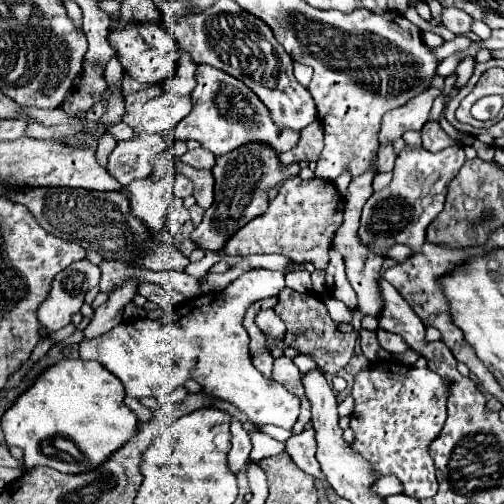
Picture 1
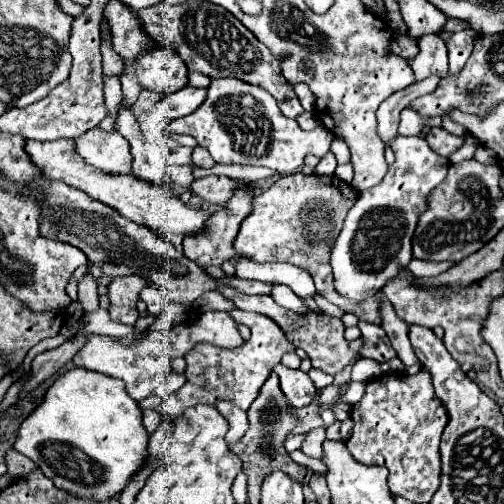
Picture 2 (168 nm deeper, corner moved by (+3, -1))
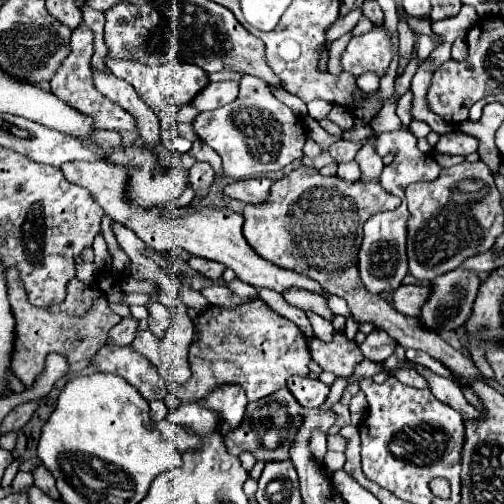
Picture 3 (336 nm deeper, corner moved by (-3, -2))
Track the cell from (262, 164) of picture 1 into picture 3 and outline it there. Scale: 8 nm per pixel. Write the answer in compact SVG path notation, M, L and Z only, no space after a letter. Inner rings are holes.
M192 256L192 258L188 260L188 264L190 264L192 270L196 270L196 272L200 272L202 276L208 276L208 278L220 278L222 272L224 272L224 266L222 266L222 264L210 262L210 260L204 260L204 258L196 258L196 256Z

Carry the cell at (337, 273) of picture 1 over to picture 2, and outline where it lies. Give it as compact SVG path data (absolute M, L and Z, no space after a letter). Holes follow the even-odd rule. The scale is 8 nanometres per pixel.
M398 135L390 147L396 161L376 187L360 193L356 205L348 211L344 229L336 237L330 253L334 289L352 301L364 301L374 295L410 263L416 221L428 207L428 193L444 181L450 167L450 161L436 155L422 137Z

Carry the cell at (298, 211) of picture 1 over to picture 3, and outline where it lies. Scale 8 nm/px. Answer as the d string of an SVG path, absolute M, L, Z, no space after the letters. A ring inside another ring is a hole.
M300 166L274 182L270 198L264 204L248 204L244 208L244 238L264 260L280 268L296 270L298 274L320 282L328 294L344 298L358 322L374 322L402 348L422 350L434 360L446 364L446 368L454 374L456 384L466 394L466 400L482 410L482 402L478 394L474 394L472 384L476 380L484 382L486 378L474 366L470 356L452 348L436 330L426 330L420 322L416 322L416 318L398 314L382 296L368 294L358 278L358 250L362 244L362 226L366 218L398 206L400 200L384 192L380 188L380 180L348 182L338 176L326 178L316 168Z

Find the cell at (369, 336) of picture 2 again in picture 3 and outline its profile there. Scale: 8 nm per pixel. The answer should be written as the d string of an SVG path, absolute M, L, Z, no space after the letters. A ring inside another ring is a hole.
M372 330L366 340L360 344L362 354L368 360L386 360L390 354L394 354L396 342L384 332L384 330Z

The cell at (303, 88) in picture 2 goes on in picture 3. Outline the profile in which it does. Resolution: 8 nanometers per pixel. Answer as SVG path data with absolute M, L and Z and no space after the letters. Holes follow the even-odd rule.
M312 100L312 102L308 102L308 114L310 114L314 120L326 118L330 110L332 110L332 104L330 104L330 102L324 102L324 100Z

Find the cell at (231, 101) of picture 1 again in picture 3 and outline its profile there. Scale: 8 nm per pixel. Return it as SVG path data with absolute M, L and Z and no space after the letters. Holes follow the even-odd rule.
M242 76L238 98L222 108L198 114L192 126L200 140L222 158L224 174L232 180L276 172L304 156L302 146L306 134L302 120L286 104L272 96L268 84L256 76Z

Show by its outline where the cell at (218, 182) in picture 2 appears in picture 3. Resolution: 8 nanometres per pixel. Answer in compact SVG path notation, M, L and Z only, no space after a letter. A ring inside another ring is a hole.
M256 176L256 178L248 178L248 180L230 182L224 188L224 194L240 200L244 204L262 204L270 196L270 186L272 186L270 178Z

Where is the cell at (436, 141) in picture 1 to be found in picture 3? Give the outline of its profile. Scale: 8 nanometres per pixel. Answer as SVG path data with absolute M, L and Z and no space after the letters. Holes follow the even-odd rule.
M454 130L454 132L448 132L448 134L442 134L440 136L440 142L436 144L436 152L442 152L442 154L472 154L478 150L478 140L470 134L464 134L460 130Z

